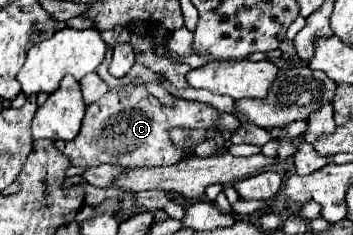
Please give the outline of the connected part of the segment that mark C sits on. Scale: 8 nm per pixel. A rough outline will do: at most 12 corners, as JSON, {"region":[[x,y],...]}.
{"region":[[137,85],[87,105],[75,167],[173,165],[169,131],[217,129],[199,101],[163,105]]}

